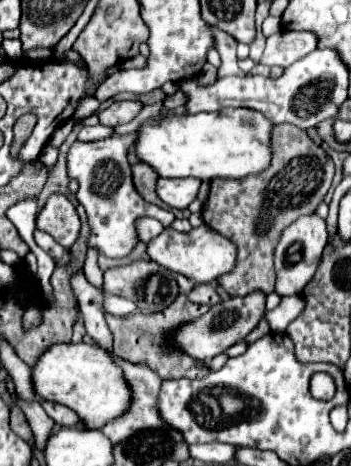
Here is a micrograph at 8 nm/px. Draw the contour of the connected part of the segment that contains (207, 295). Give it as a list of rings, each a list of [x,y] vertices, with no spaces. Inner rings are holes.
[[[210,283],[196,285],[196,287],[188,293],[188,299],[194,301],[194,303],[198,303],[198,305],[208,305],[208,307],[212,307],[212,305],[216,305],[216,303],[220,301],[220,297],[218,297],[218,293],[216,293],[216,287],[210,285]]]

